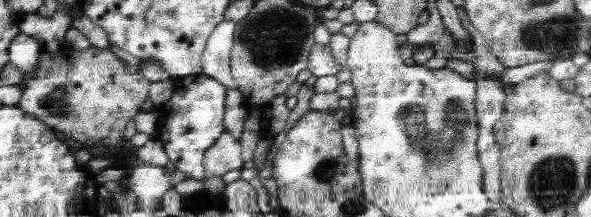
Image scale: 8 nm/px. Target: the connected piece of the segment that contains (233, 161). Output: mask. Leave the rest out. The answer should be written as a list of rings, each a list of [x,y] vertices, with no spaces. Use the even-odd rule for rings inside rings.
[[[223,133],[223,136],[216,140],[210,148],[205,152],[203,158],[203,167],[205,176],[210,178],[211,176],[224,176],[226,172],[230,170],[242,169],[244,162],[241,159],[241,143],[236,142],[228,135],[228,133]]]

